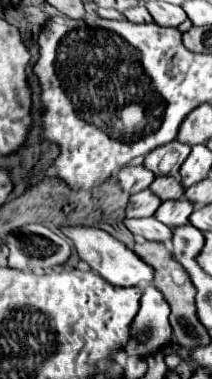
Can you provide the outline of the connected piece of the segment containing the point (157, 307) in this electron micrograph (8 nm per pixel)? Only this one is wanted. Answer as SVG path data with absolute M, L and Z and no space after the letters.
M148 284L144 288L144 300L142 300L140 310L136 314L132 330L136 334L136 332L142 332L144 328L152 328L152 336L146 344L130 340L126 346L126 352L136 354L136 356L146 356L146 354L156 352L156 350L164 348L166 344L170 344L172 342L172 328L170 328L168 316L170 316L170 306L164 300L162 292L154 284Z

